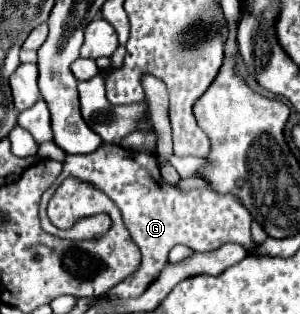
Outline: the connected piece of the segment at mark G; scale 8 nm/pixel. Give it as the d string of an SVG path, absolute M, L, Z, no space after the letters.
M103 144L97 152L91 154L69 154L67 160L63 162L63 172L55 180L55 184L41 196L41 206L39 206L39 218L41 226L47 234L59 236L59 238L69 238L69 240L89 240L89 238L99 238L105 234L109 228L109 220L79 220L71 230L57 230L47 218L47 202L57 190L57 186L65 178L79 178L83 182L91 182L97 190L105 192L121 210L121 218L129 234L133 236L133 242L139 246L143 252L143 262L139 270L129 276L129 280L117 284L115 288L109 290L109 298L137 298L141 296L149 284L161 274L161 270L167 264L167 254L175 244L187 244L193 250L207 252L215 250L219 246L227 243L237 243L247 251L255 248L255 242L251 238L251 216L247 222L247 210L241 206L239 200L221 194L215 194L211 190L192 189L189 192L181 192L177 186L171 186L164 181L160 169L157 168L157 157L147 152L131 152L119 146Z

